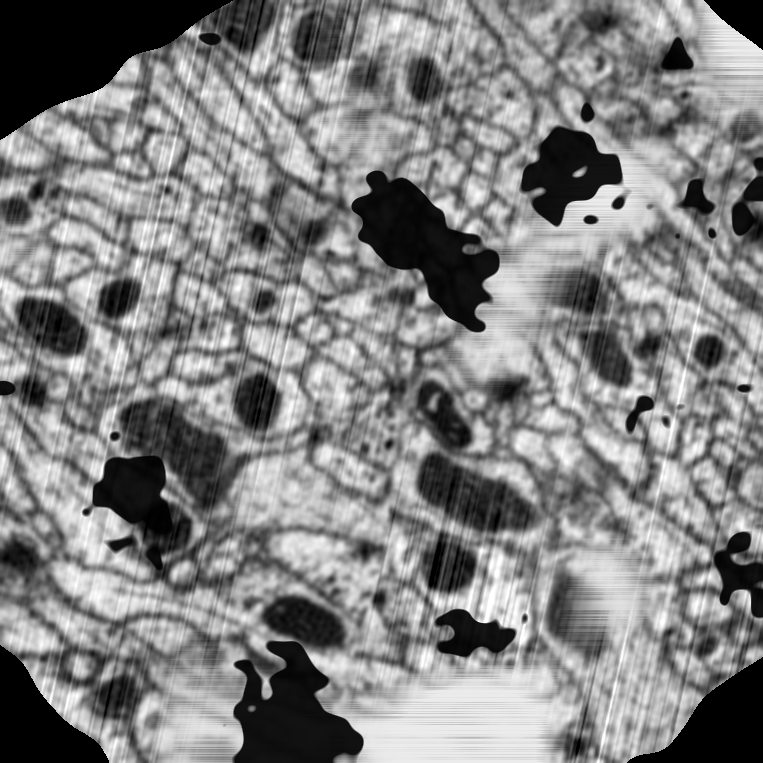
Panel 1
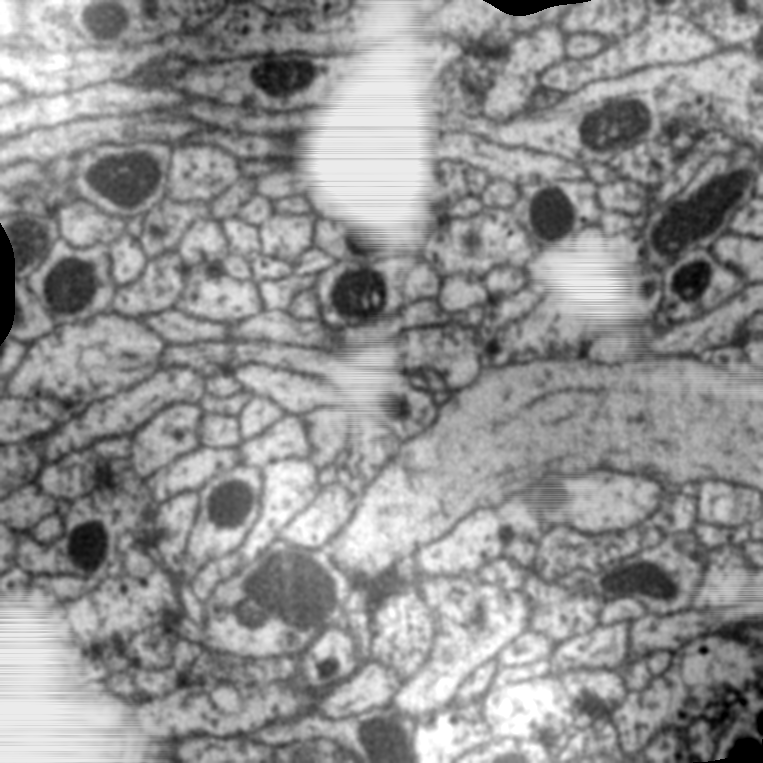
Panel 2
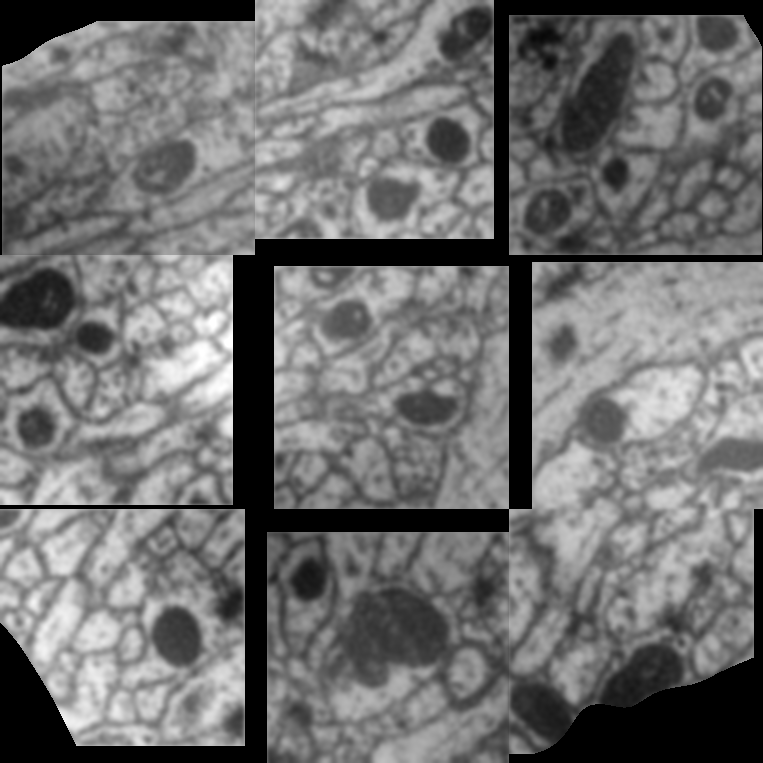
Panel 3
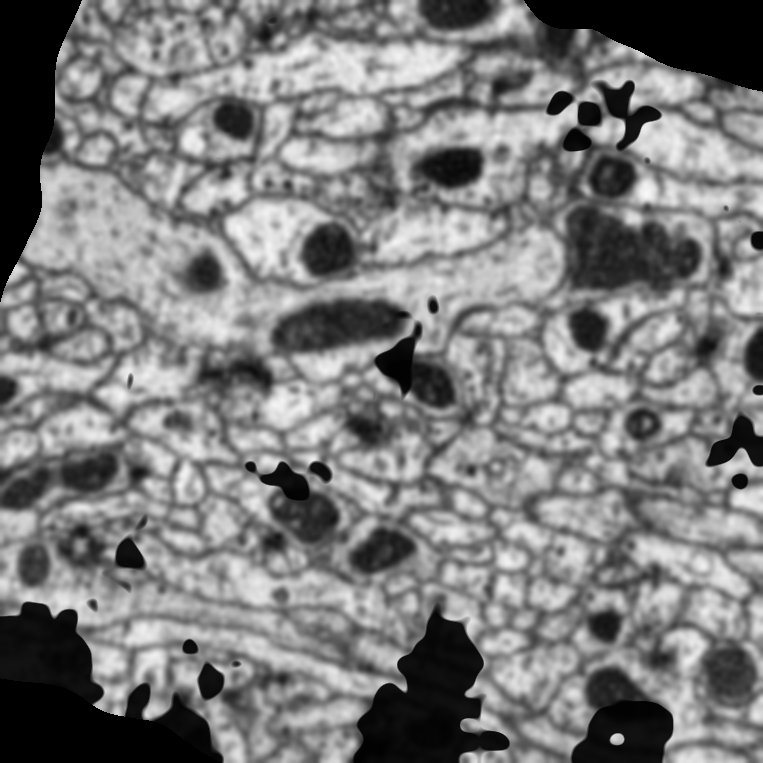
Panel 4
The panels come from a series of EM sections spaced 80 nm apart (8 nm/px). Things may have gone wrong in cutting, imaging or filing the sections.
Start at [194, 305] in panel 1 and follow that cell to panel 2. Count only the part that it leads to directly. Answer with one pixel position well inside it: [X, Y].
[188, 474]

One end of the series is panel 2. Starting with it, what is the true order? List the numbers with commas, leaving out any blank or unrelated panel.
2, 3, 4, 1

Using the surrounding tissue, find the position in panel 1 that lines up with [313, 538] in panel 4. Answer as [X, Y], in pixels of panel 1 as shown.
[611, 330]

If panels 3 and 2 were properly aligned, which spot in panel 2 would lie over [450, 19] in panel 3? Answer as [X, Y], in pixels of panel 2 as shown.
[606, 104]

